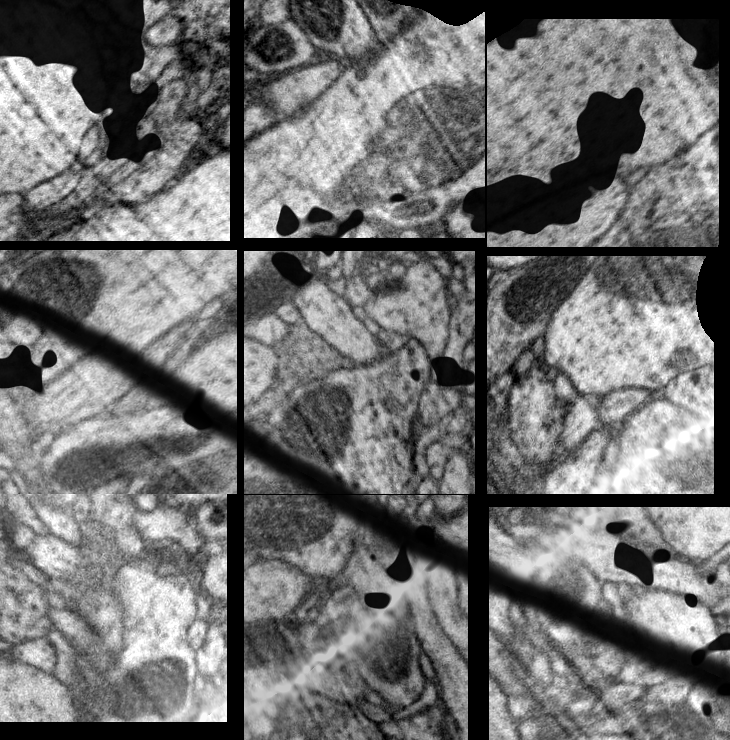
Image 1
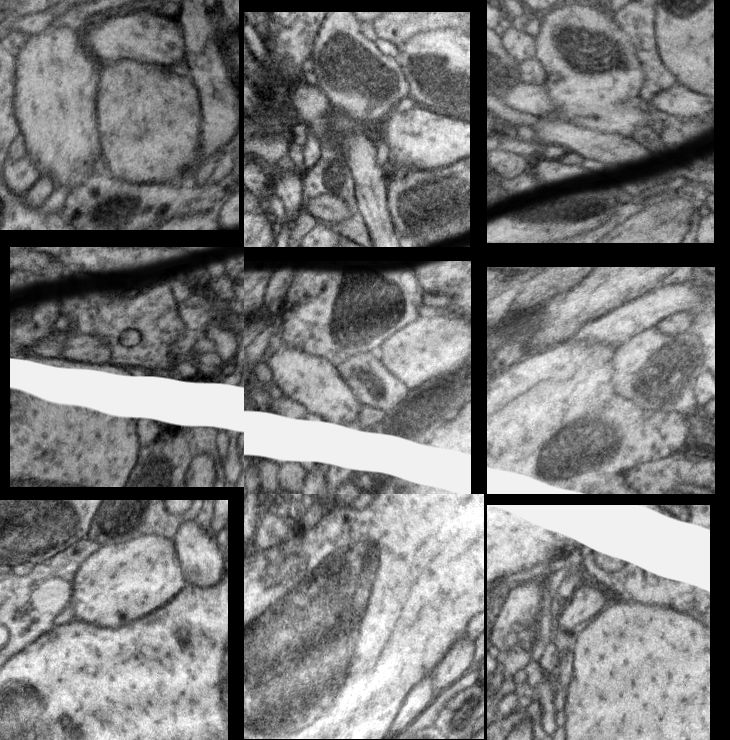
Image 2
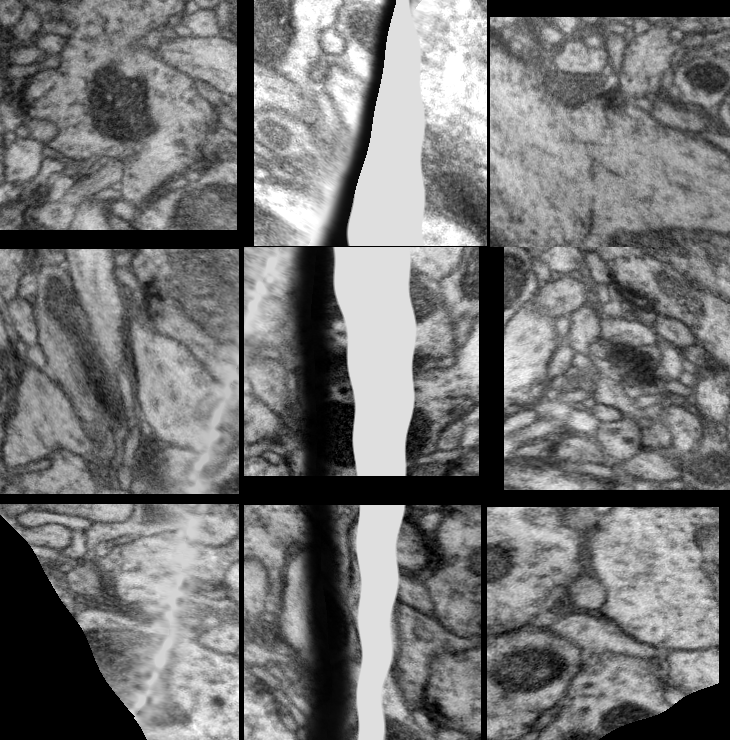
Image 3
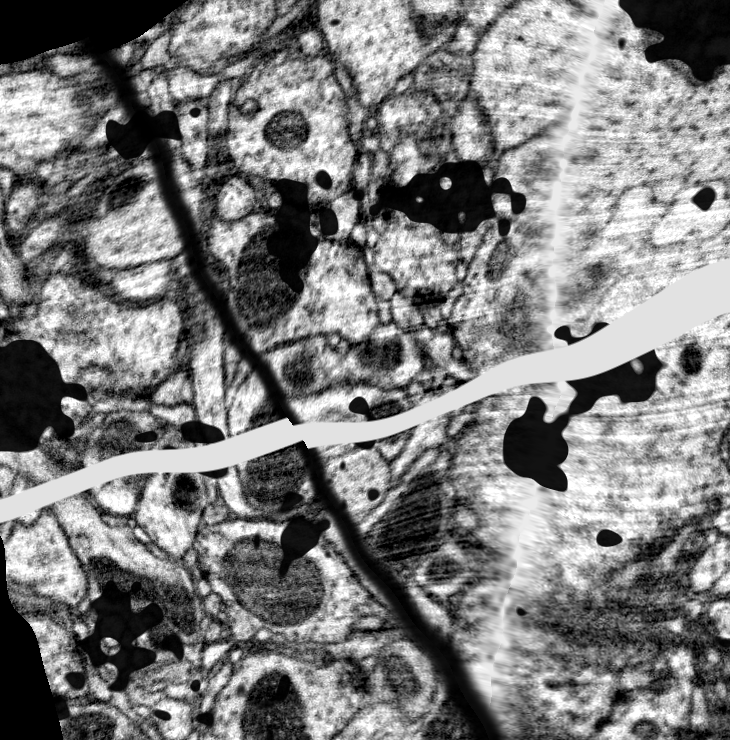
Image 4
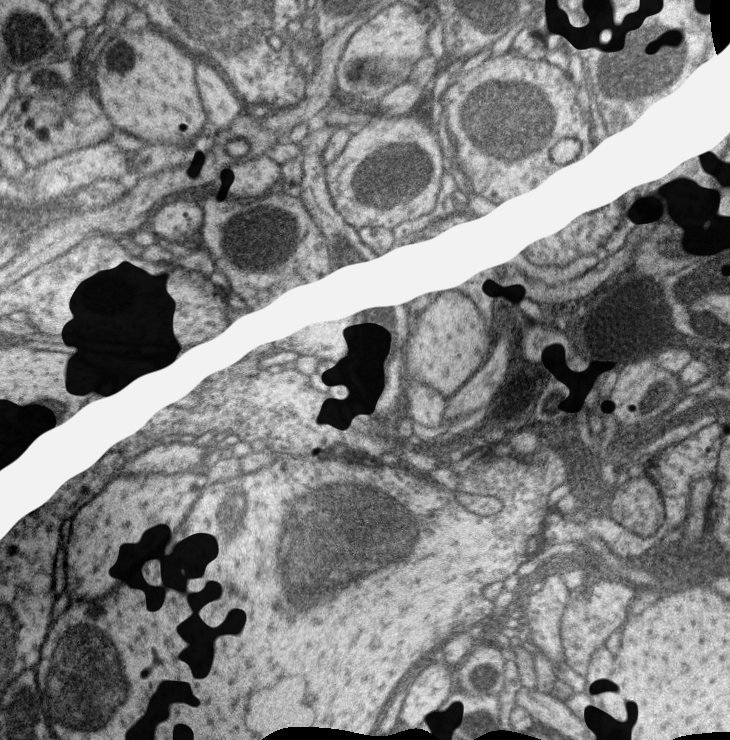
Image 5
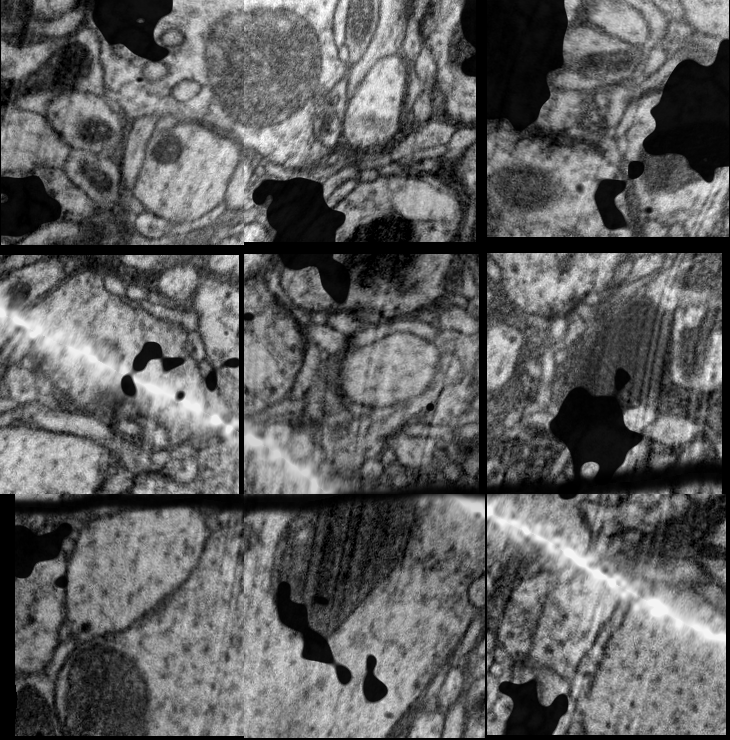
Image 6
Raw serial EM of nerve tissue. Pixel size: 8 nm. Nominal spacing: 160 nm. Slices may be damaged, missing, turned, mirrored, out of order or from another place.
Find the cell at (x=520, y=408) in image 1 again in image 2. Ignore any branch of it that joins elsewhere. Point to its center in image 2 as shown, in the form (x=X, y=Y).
(x=95, y=307)

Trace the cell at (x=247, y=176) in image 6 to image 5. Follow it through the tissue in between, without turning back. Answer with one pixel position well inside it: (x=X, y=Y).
(x=221, y=104)

